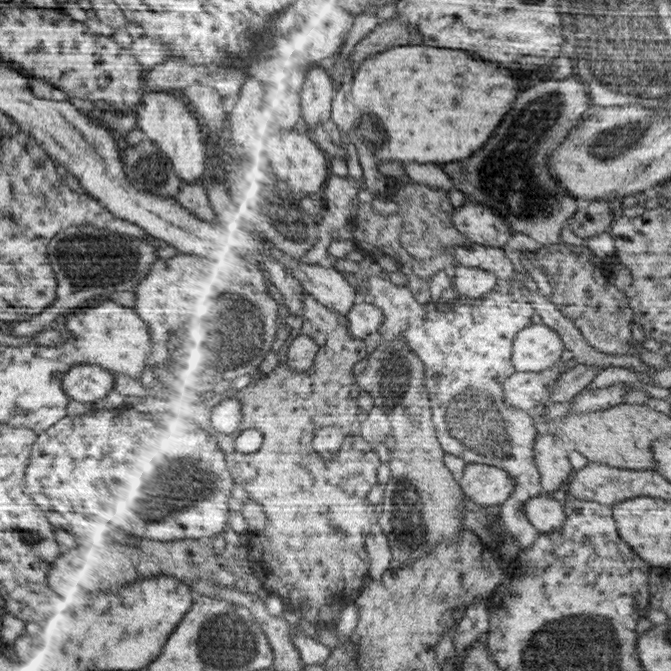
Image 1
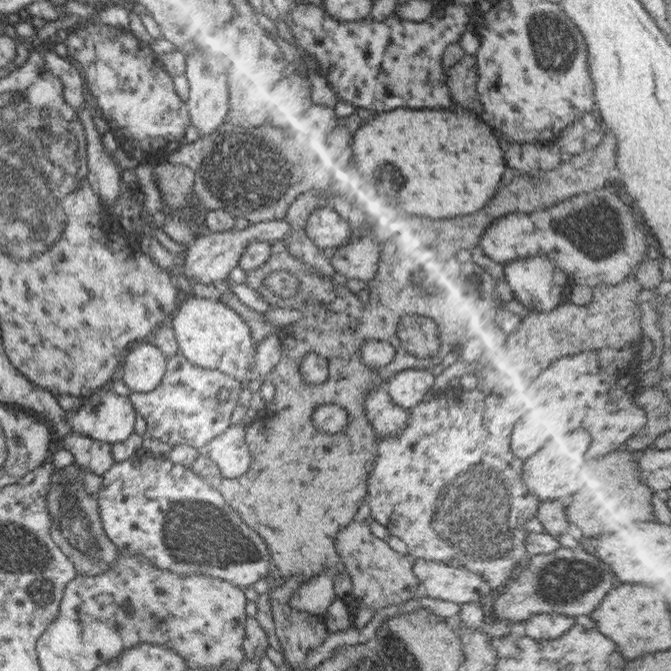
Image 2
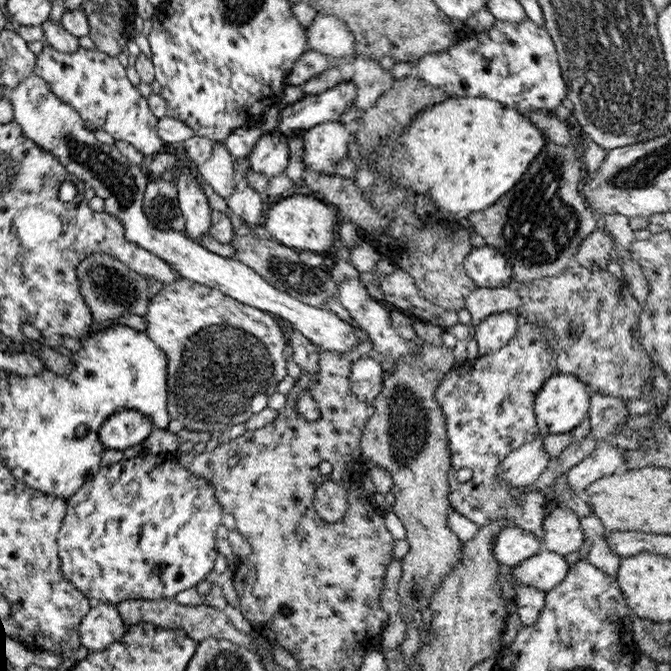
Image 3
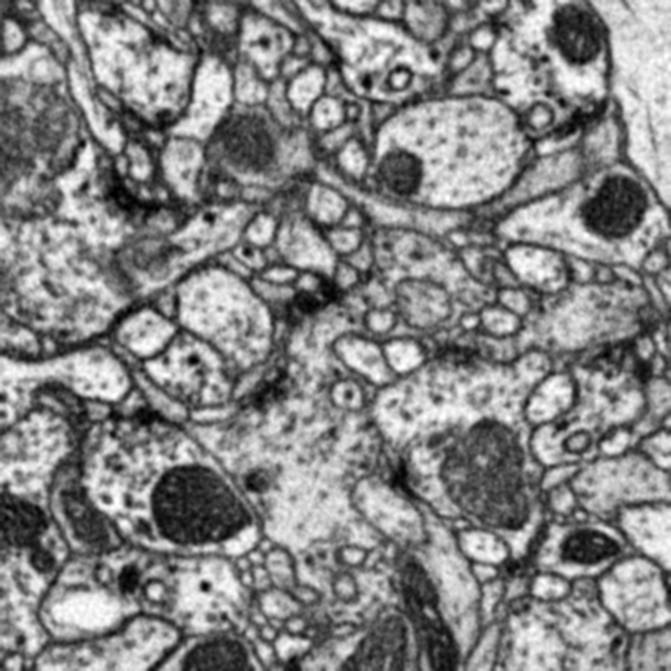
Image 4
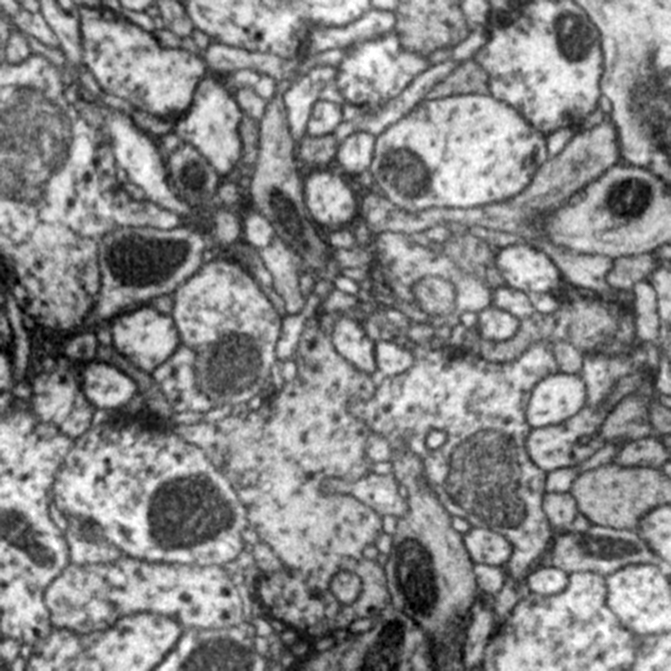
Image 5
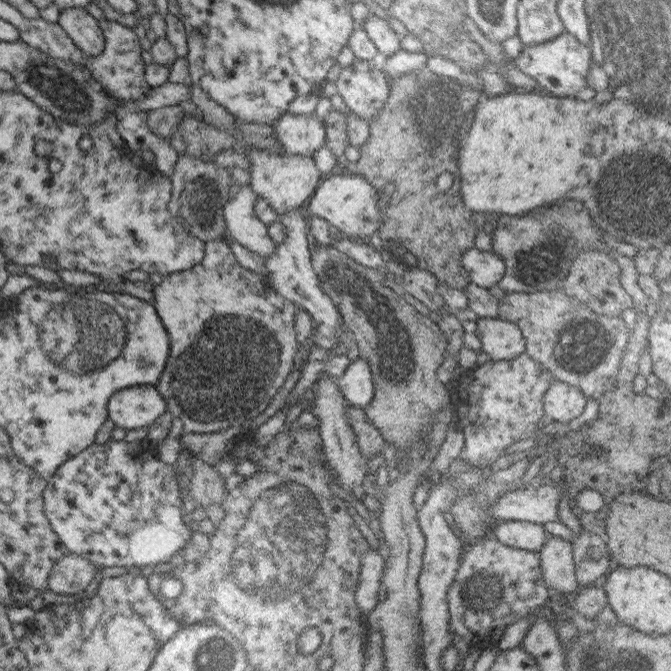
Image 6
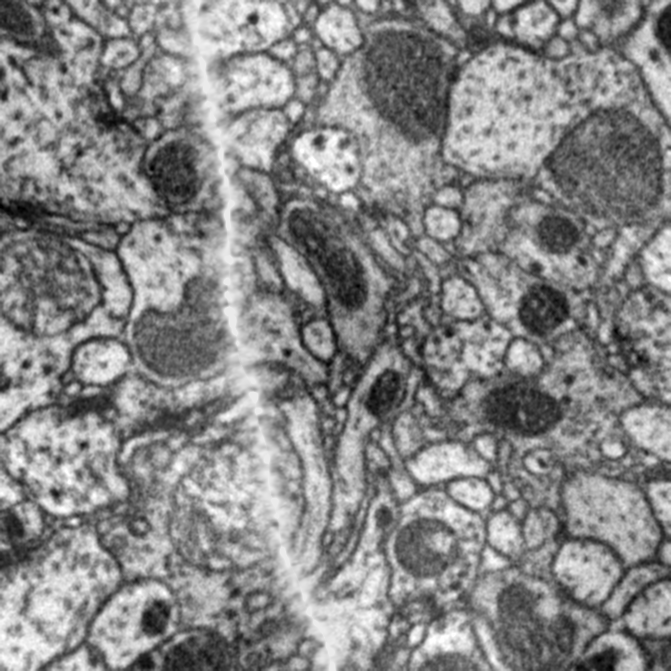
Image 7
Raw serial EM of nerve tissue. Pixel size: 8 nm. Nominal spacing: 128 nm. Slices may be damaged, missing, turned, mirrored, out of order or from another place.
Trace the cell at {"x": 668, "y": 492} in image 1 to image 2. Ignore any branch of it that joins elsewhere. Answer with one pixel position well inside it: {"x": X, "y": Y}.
{"x": 567, "y": 582}

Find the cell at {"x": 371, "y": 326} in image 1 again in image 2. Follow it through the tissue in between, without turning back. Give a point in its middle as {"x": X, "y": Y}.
{"x": 409, "y": 389}

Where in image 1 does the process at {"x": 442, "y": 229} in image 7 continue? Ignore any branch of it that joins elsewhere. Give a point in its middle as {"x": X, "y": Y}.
{"x": 478, "y": 225}

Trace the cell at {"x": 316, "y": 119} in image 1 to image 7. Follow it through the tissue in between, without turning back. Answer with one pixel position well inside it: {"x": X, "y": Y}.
{"x": 335, "y": 26}

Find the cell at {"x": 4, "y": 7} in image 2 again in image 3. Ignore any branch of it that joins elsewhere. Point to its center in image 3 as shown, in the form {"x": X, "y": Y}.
{"x": 29, "y": 6}

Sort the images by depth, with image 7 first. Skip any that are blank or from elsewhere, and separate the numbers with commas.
7, 6, 3, 1, 5, 4, 2

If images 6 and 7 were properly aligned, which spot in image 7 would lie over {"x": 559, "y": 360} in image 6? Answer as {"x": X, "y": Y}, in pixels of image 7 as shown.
{"x": 518, "y": 321}

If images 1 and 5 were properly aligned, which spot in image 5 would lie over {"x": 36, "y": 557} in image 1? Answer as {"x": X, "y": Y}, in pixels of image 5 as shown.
{"x": 43, "y": 570}

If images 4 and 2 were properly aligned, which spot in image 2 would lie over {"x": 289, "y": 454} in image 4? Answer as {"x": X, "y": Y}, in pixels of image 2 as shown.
{"x": 279, "y": 485}

